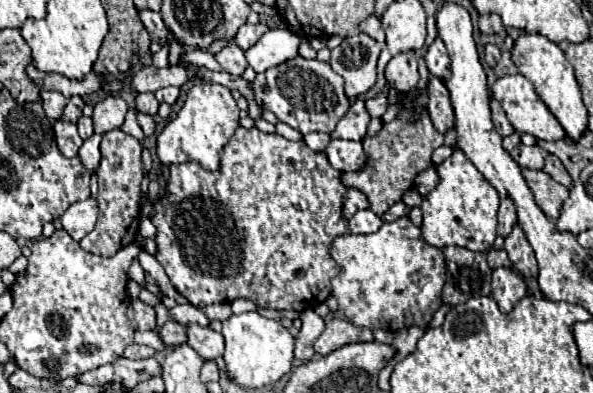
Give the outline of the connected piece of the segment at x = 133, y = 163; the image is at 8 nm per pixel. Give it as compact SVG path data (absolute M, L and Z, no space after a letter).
M111 130L103 134L101 140L101 166L97 172L97 182L99 182L99 216L93 232L83 236L79 240L81 248L91 254L99 256L113 256L117 254L123 246L131 244L137 236L139 230L139 218L141 218L141 180L143 180L143 168L141 168L141 152L143 146L137 138L121 132L121 130Z

